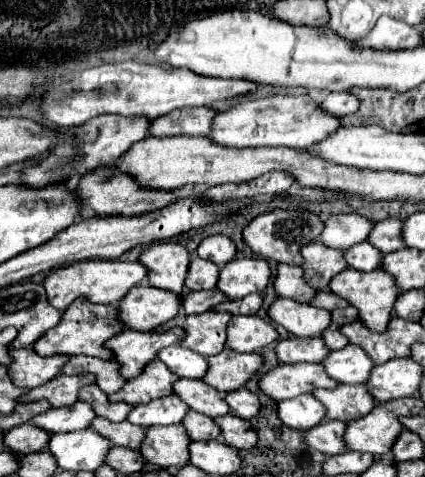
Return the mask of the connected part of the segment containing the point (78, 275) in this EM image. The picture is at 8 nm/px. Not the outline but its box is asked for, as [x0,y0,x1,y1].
[45,261,147,311]

